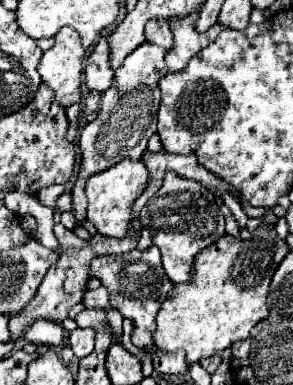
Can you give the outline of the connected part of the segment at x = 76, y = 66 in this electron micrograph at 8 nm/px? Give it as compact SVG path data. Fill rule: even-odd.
M62 27L56 35L56 45L38 63L42 81L54 89L58 103L64 107L80 103L82 99L80 87L86 55L88 51L82 47L80 35L70 27Z

